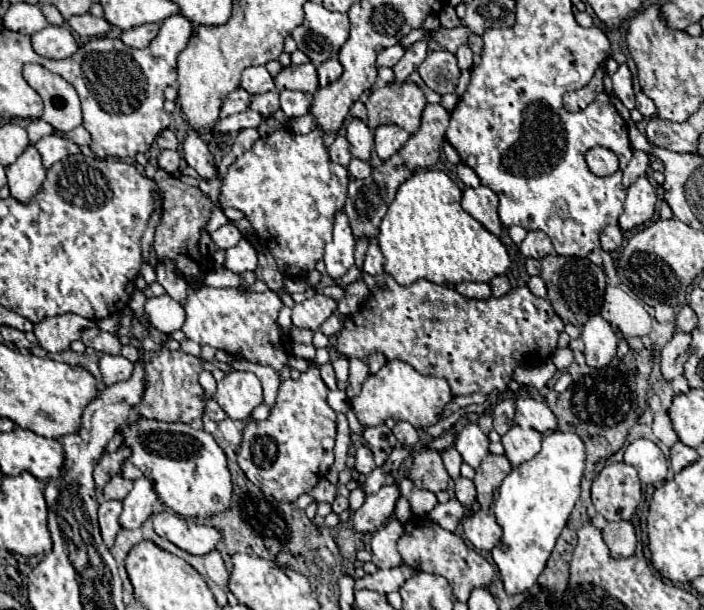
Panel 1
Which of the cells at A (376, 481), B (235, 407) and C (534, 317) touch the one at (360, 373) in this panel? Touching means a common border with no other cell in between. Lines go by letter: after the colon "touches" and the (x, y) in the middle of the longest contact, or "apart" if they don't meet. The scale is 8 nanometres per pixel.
A: apart
B: apart
C: touches (358, 357)

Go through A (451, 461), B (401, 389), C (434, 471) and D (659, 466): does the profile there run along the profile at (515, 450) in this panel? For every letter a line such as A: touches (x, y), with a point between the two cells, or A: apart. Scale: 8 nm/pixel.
A: apart
B: apart
C: apart
D: apart

